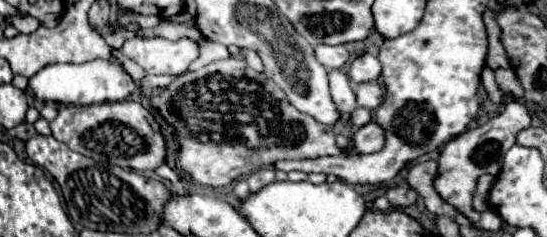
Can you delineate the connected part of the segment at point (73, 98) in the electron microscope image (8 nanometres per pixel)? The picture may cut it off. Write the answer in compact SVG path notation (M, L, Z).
M90 61L86 65L54 63L38 71L34 77L30 77L28 87L34 91L38 99L64 105L94 105L104 101L124 101L136 89L132 77L120 65L110 61Z

